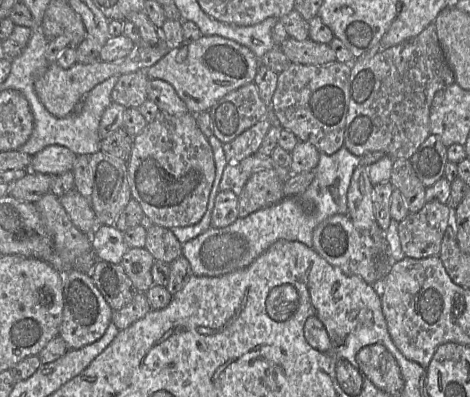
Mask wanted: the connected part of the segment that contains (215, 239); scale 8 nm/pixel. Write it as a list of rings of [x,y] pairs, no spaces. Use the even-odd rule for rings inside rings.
[[[345,146],[331,155],[320,153],[315,177],[303,193],[284,197],[278,203],[239,217],[226,227],[210,227],[182,244],[182,255],[189,261],[192,275],[218,277],[243,269],[279,240],[298,241],[312,247],[313,230],[318,224],[333,215],[348,215],[348,189],[352,175],[360,165],[360,157]]]

